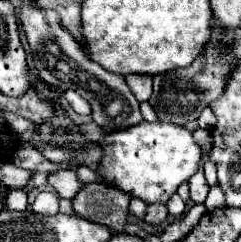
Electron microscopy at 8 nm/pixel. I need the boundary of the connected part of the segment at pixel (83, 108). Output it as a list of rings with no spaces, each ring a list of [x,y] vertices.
[[[65,91],[65,99],[67,99],[67,103],[73,107],[75,113],[81,113],[81,115],[89,115],[89,113],[91,113],[89,103],[83,101],[79,95],[75,95],[75,91]]]

